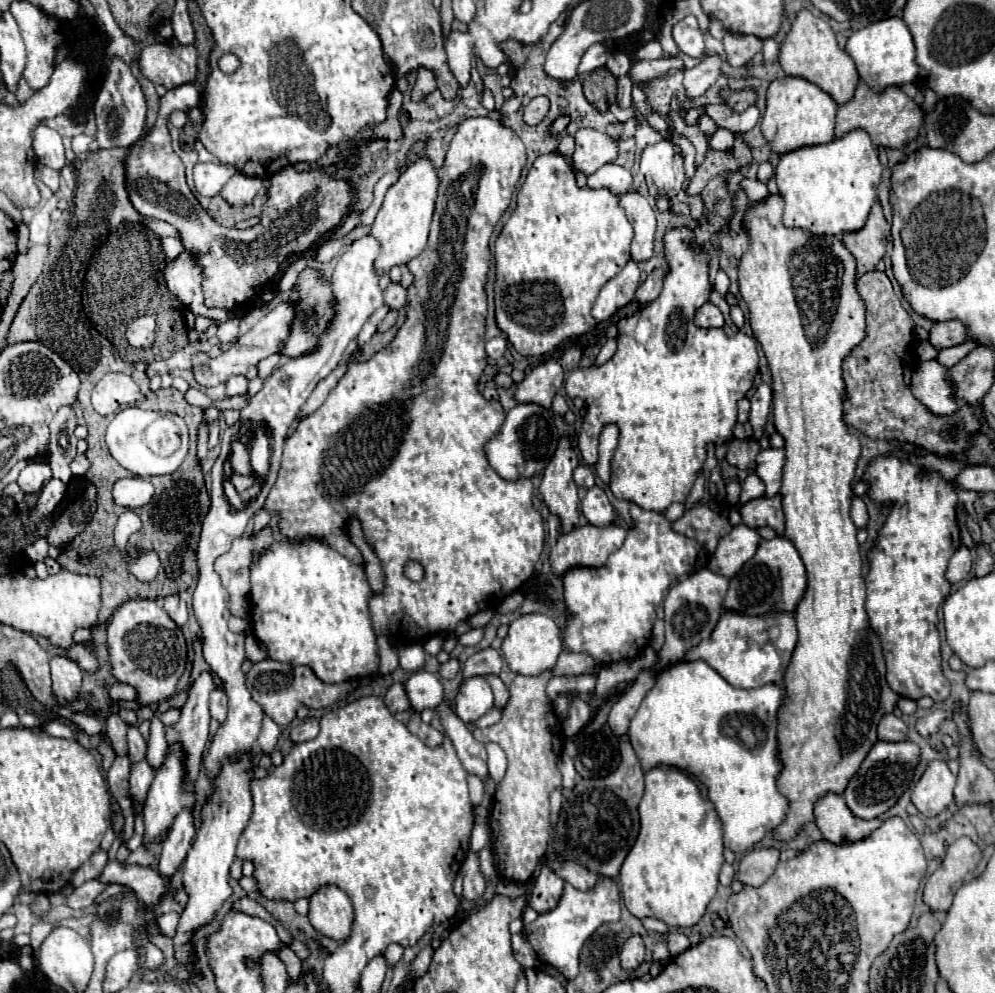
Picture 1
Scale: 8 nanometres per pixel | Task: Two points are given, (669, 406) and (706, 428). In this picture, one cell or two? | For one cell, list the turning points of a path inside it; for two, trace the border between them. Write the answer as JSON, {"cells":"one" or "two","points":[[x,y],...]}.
{"cells":"one","points":[[683,408],[696,421]]}

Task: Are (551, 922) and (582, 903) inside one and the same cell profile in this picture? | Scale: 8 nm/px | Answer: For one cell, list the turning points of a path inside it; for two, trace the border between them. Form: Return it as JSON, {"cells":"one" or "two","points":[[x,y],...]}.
{"cells":"one","points":[[564,909]]}

